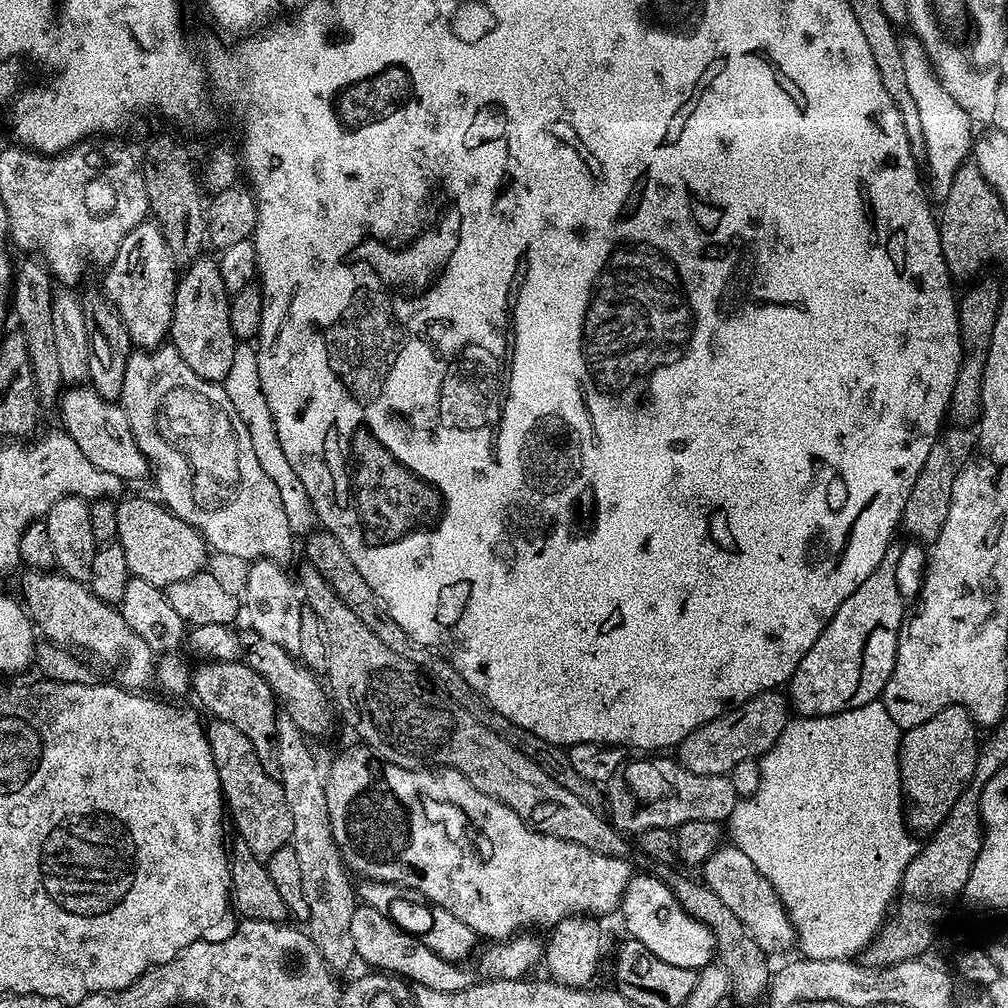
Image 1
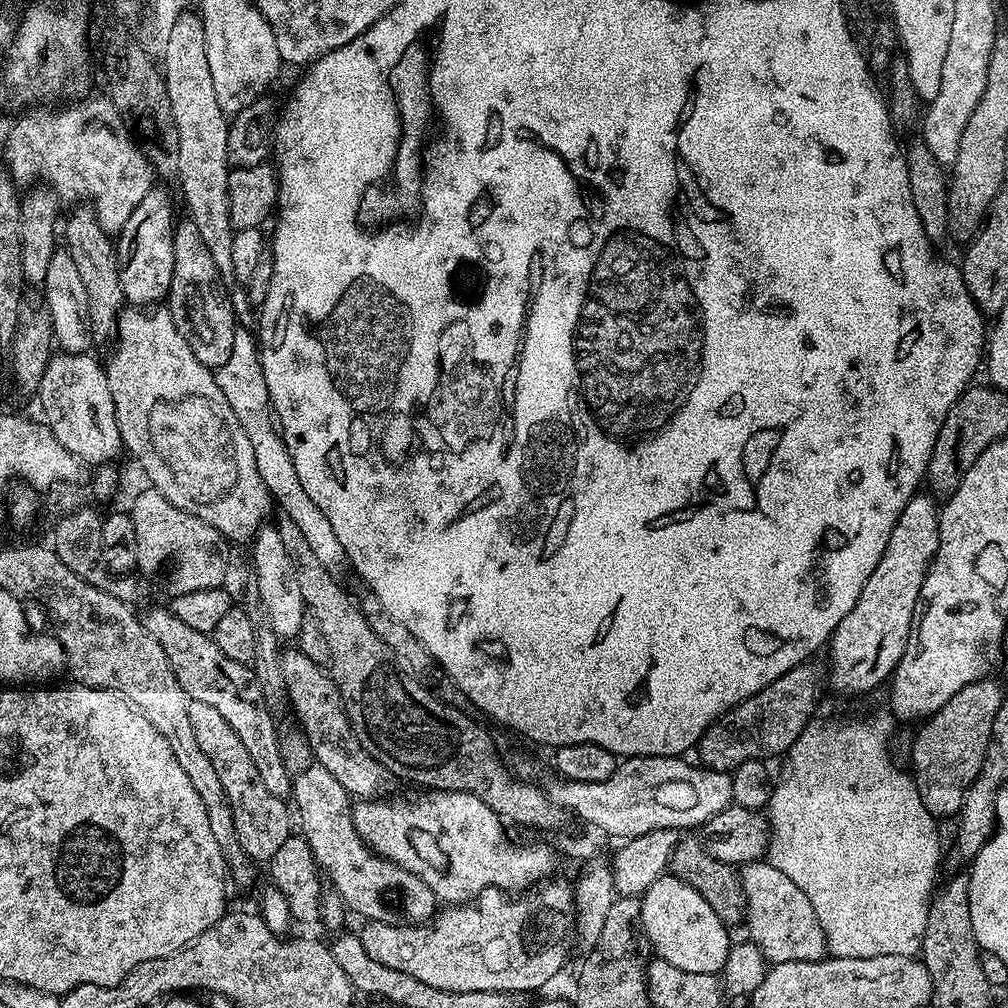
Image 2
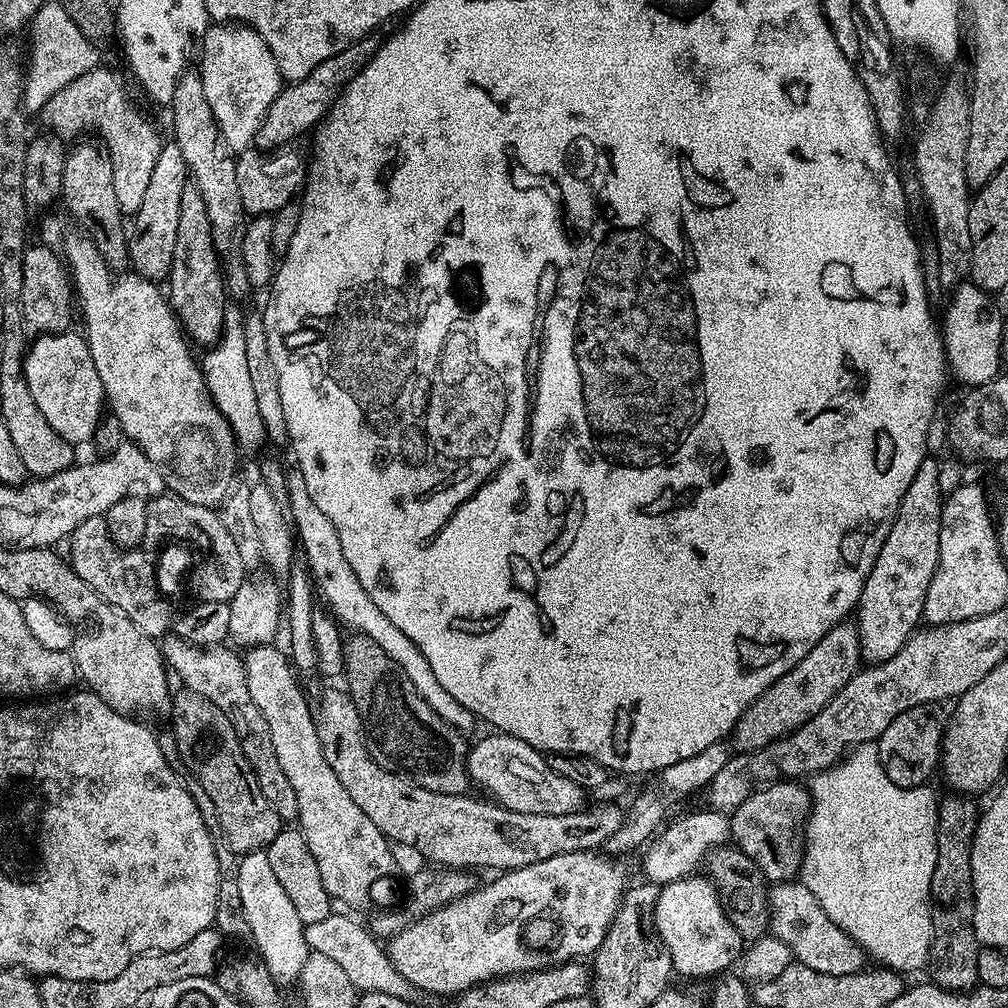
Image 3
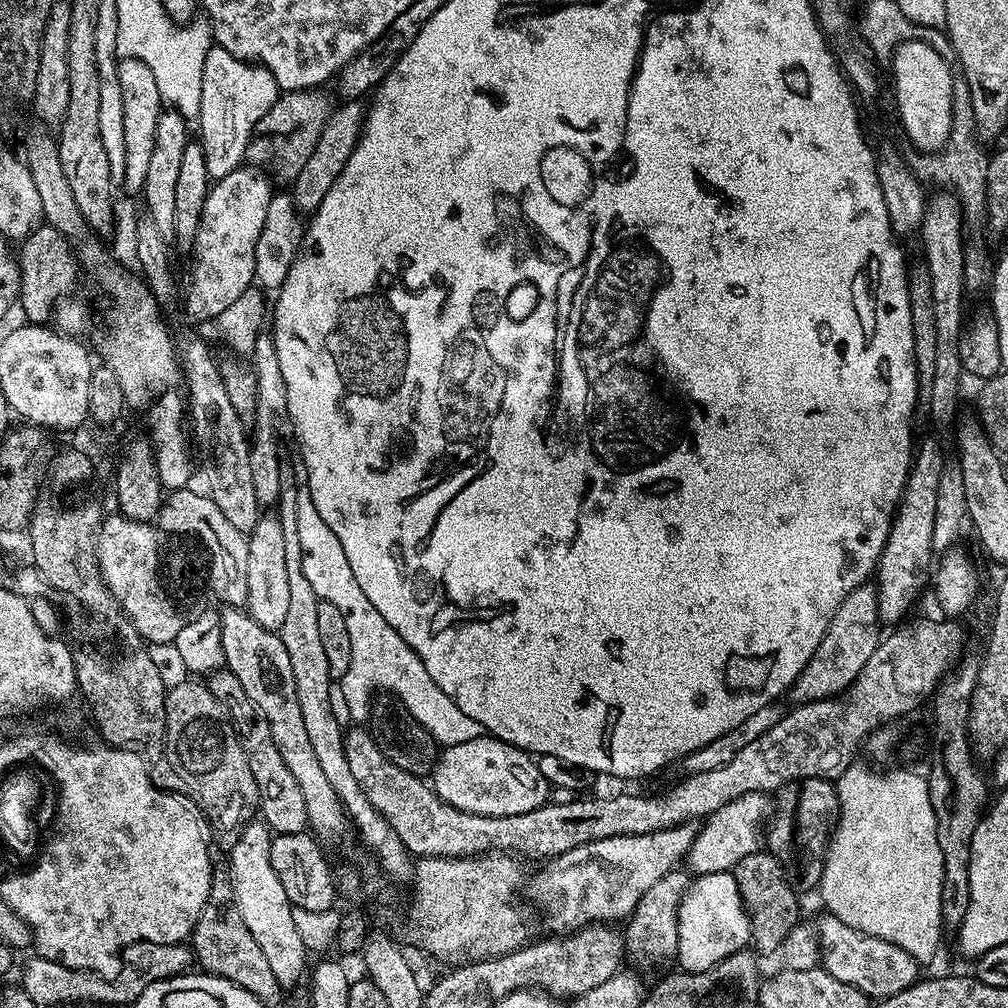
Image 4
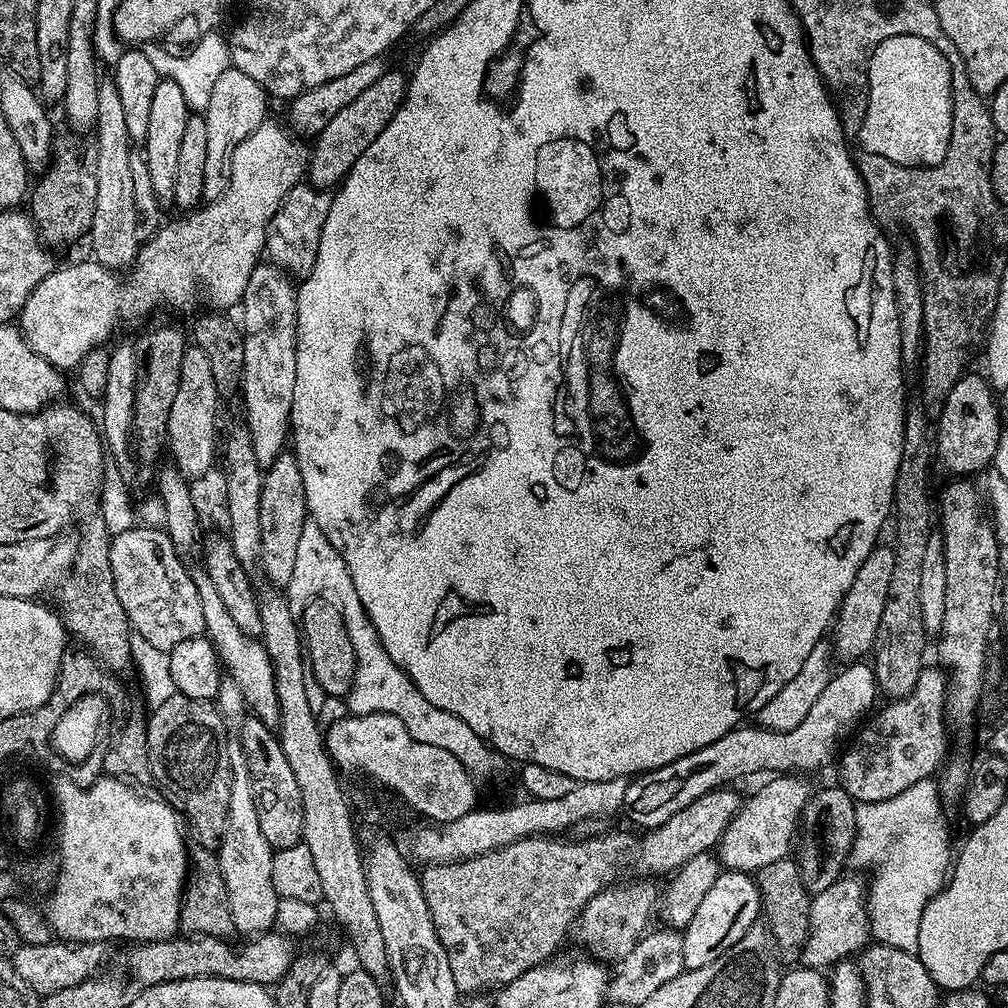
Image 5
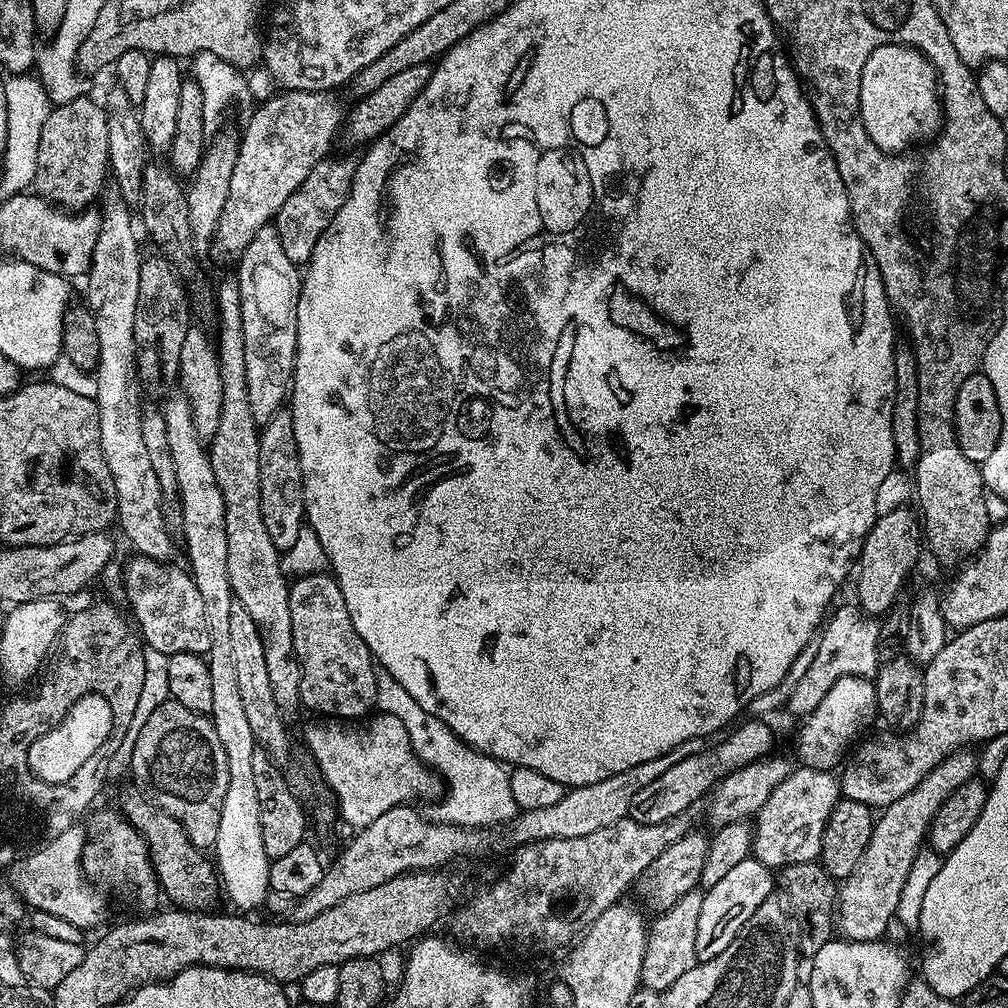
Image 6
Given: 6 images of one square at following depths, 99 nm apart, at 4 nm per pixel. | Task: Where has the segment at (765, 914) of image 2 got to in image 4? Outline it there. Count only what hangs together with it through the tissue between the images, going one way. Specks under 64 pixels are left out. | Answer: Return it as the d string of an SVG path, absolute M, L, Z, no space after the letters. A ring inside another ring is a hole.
M824 914L818 923L820 938L820 958L822 966L838 982L846 982L873 1001L884 1000L888 996L906 990L921 979L922 968L915 958L906 954L894 942L886 942L882 938L874 938L870 934L862 934L862 930L854 930L854 926L846 926L839 918Z

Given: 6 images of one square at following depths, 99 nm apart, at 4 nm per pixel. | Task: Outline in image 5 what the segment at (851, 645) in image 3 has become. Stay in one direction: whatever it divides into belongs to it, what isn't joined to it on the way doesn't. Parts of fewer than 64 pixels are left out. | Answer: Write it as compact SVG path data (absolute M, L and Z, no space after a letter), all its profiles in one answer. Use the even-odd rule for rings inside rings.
M877 546L862 562L858 574L854 574L854 582L850 590L846 590L846 598L840 604L840 610L834 621L834 652L844 662L856 662L873 651L876 646L878 622L882 622L882 610L886 606L886 594L890 594L890 577L894 571L895 551L891 547Z

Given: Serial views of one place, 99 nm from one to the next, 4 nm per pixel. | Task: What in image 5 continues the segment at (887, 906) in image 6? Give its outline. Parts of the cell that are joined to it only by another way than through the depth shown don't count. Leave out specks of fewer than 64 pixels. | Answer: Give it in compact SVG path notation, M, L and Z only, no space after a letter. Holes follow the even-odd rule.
M841 878L834 886L812 896L812 922L808 940L799 949L803 967L828 970L833 966L855 957L869 943L868 897L865 881Z

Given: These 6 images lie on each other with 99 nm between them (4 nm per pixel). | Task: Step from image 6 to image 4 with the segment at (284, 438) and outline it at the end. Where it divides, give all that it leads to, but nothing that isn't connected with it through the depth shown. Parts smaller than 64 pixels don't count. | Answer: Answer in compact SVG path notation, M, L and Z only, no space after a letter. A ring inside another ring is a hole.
M261 515L247 538L246 590L248 591L248 602L246 611L252 615L254 622L258 622L258 626L278 630L285 621L289 607L289 579L286 574L282 526L275 515Z

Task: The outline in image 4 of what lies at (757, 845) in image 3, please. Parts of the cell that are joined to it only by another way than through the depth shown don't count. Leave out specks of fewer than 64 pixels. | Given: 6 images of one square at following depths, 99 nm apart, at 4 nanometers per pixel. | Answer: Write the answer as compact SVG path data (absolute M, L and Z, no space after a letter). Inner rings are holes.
M819 776L787 784L774 796L774 807L766 821L766 848L780 859L792 887L801 893L819 889L824 863L828 857L828 841L840 817L836 785Z

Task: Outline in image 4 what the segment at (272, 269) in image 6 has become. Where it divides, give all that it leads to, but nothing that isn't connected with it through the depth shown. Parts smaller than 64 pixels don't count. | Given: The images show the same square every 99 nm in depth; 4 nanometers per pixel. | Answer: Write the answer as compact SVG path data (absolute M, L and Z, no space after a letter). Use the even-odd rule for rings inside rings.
M261 334L254 342L250 357L250 367L257 380L257 422L250 435L249 458L251 477L254 478L254 494L260 506L275 505L279 498L279 468L282 457L276 446L280 436L281 420L288 415L286 398L286 378L282 378L282 366L278 366L278 350L271 335Z

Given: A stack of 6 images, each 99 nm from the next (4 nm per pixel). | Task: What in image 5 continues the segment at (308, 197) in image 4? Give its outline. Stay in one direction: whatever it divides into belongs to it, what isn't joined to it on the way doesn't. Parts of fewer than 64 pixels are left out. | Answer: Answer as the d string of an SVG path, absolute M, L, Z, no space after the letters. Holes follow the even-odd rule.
M386 70L382 78L374 82L374 86L362 90L362 94L354 98L354 102L342 106L342 110L338 110L338 114L334 114L334 118L326 122L324 129L314 138L313 144L316 145L311 145L310 148L306 173L307 183L313 188L332 190L343 181L354 166L354 162L362 158L366 146L370 146L370 142L374 142L374 138L378 138L378 134L386 130L390 118L394 118L394 114L400 108L400 103L404 101L408 81L407 75L403 76L400 72Z

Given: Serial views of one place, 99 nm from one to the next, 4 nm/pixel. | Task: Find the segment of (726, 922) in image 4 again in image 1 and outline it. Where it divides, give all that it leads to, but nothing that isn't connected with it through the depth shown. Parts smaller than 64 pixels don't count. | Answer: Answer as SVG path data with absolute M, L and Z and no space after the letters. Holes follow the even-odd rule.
M648 874L648 876L633 875L632 881L626 886L624 896L620 899L618 912L619 915L624 915L624 928L628 931L627 935L631 939L642 942L642 946L646 946L646 950L650 950L650 954L658 954L658 958L662 958L662 962L670 962L670 966L682 966L683 968L695 968L697 970L713 963L716 956L714 934L710 934L710 930L701 920L693 918L680 905L678 898L674 898L672 891L655 874Z

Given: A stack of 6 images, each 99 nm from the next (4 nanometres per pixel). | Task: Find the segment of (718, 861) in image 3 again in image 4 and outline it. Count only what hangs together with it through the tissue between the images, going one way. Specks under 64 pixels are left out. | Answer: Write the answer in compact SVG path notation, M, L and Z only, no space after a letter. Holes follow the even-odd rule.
M767 850L746 854L742 862L733 866L731 874L738 882L738 894L748 911L748 921L752 923L752 940L757 953L775 953L784 943L786 934L801 923L800 900L797 889L792 887L788 875L780 864L780 859Z

